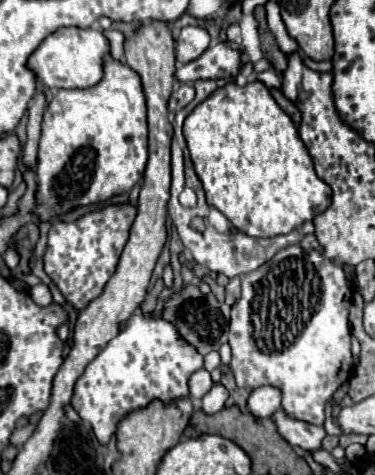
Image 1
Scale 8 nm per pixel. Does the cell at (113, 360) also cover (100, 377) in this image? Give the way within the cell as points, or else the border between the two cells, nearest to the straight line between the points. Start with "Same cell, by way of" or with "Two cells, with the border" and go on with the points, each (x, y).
Same cell, by way of (97, 365)

